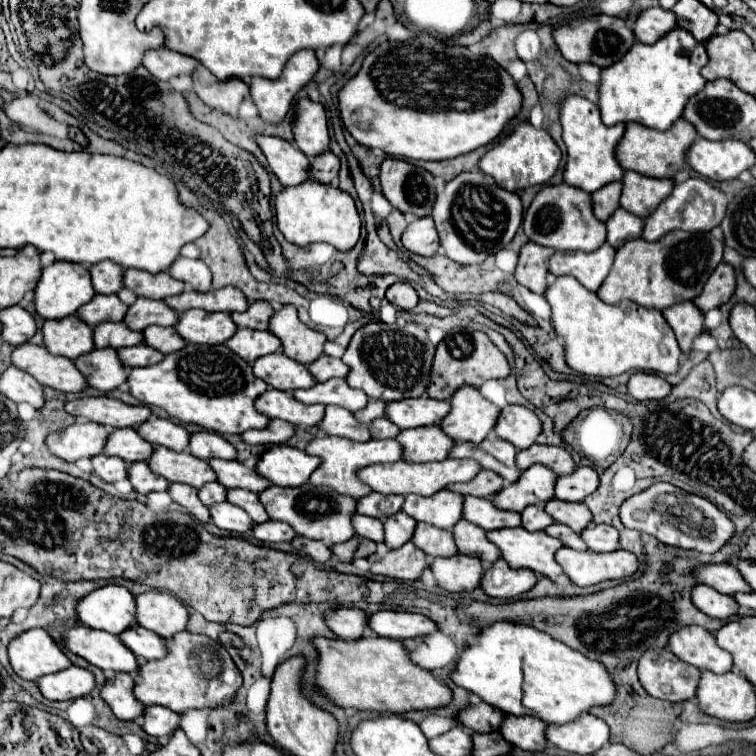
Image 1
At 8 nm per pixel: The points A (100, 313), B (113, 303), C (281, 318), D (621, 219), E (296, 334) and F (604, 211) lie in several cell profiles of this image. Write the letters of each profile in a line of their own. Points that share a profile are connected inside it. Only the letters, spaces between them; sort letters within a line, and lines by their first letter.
A B
C E
D
F

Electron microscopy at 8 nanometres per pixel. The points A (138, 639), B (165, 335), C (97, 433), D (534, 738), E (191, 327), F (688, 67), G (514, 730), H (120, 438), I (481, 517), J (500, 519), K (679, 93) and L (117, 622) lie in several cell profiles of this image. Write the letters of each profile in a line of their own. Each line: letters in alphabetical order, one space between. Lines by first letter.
A
B
C
D G
E
F K
H
I J
L

